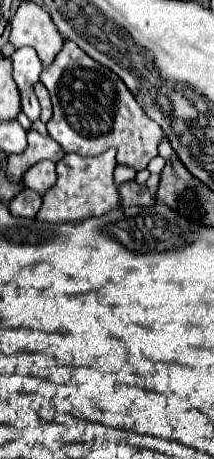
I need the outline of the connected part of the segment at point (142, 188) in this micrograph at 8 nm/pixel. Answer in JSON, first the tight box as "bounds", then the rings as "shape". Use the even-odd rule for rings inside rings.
{"bounds":[121,181,157,207],"shape":[[[127,181],[121,185],[121,205],[123,207],[133,207],[133,205],[153,205],[157,199],[149,193],[147,185],[139,185],[137,181]]]}

